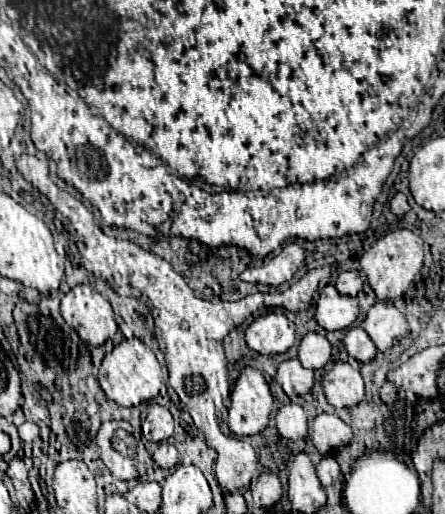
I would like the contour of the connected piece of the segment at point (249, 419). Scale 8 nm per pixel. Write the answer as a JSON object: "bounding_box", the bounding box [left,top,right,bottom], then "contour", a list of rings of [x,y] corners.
{"bounding_box":[229,368,273,436],"contour":[[[243,368],[233,392],[229,406],[229,428],[237,436],[259,434],[269,424],[269,414],[273,408],[273,396],[265,376],[255,368]]]}

